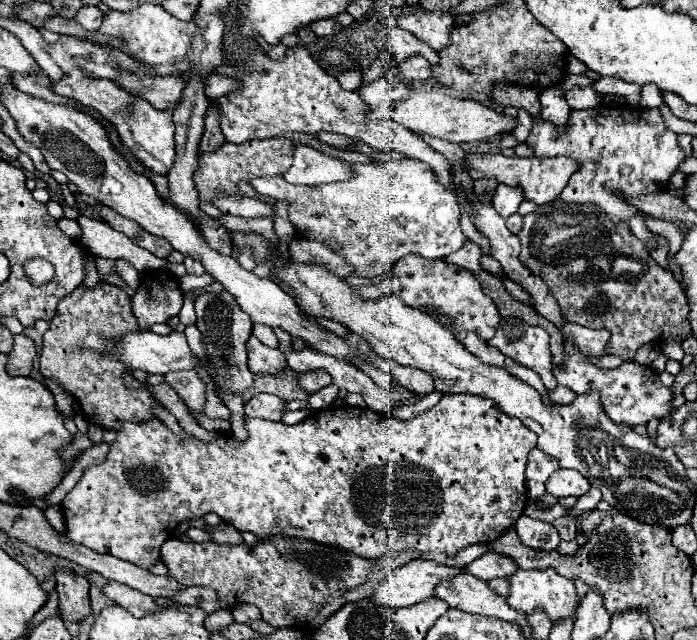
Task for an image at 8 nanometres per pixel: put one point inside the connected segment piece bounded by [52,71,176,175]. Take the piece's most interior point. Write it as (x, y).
(148, 133)

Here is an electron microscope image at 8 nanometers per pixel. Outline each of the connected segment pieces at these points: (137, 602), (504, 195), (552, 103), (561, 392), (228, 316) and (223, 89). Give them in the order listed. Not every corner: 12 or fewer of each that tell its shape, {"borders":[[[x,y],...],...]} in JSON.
{"borders":[[[108,581],[102,593],[134,617],[158,607],[152,597]],[[498,185],[492,205],[504,219],[524,201],[520,187]],[[554,89],[542,91],[542,121],[566,125],[568,103]],[[558,385],[548,391],[552,403],[570,403],[576,395]],[[234,295],[196,299],[196,327],[216,385],[244,393],[254,375],[250,317]],[[212,73],[204,81],[208,97],[222,97],[238,87],[236,79]]]}

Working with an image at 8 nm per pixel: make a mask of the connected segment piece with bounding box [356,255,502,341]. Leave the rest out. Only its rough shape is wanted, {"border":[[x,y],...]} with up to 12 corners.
{"border":[[406,255],[358,287],[410,307],[442,307],[486,341],[502,317],[470,271]]}

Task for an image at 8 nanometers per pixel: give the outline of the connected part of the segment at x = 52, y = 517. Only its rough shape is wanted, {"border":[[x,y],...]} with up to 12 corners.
{"border":[[60,505],[44,511],[48,523],[58,533],[64,533],[64,517]]}

